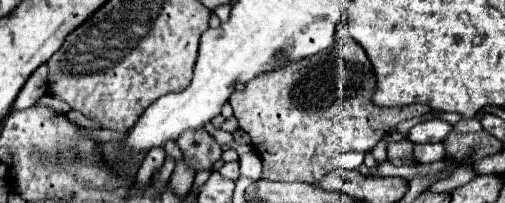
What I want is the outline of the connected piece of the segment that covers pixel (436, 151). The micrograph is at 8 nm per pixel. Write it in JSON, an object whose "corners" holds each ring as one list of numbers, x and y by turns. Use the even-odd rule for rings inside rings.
{"corners":[[417,144,413,148,413,158,419,164,435,162,439,158,445,158,445,148,443,148,443,144]]}

